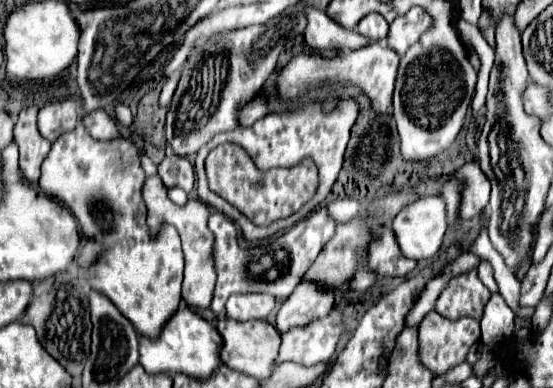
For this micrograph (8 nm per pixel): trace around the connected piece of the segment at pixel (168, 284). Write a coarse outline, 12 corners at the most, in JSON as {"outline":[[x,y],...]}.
{"outline":[[82,122],[52,144],[38,180],[86,238],[80,268],[140,336],[180,306],[178,232],[150,236],[130,140]]}

